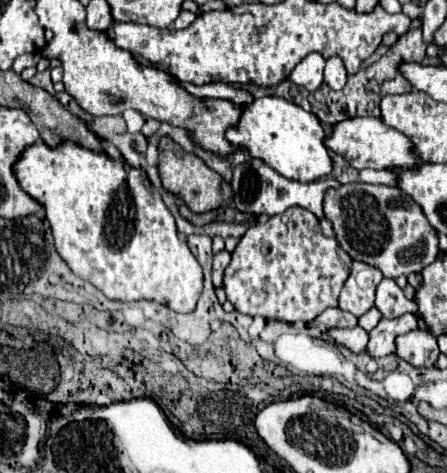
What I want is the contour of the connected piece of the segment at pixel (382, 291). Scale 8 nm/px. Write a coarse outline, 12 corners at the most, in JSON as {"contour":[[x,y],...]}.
{"contour":[[392,278],[376,288],[376,308],[384,318],[416,312],[416,302]]}

